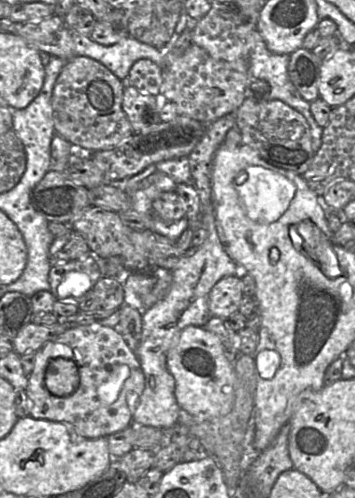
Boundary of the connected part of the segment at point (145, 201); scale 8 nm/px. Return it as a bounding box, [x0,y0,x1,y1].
[119,157,192,240]

